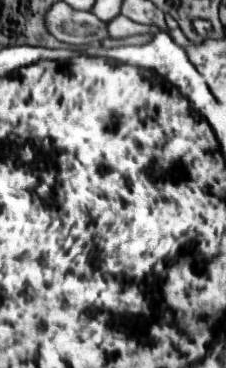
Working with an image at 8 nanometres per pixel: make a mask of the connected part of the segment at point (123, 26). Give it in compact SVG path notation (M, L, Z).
M116 16L116 20L108 22L108 26L110 26L110 34L114 38L126 38L126 36L132 36L132 34L156 34L156 32L160 32L154 26L140 26L136 22L130 22L126 16Z

